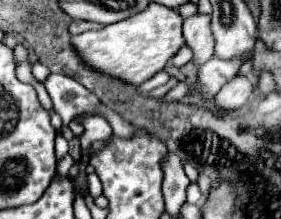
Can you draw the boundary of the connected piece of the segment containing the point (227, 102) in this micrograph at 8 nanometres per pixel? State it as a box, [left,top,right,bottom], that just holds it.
[215,77,253,111]

